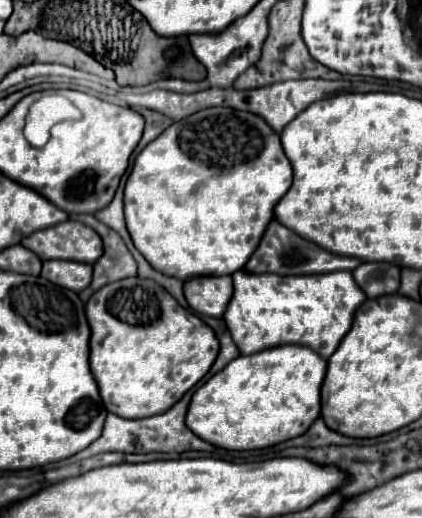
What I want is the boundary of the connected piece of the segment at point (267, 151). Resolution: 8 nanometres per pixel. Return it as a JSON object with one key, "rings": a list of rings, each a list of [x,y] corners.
{"rings":[[[209,107],[209,109],[197,111],[189,117],[173,123],[171,127],[167,127],[155,141],[151,141],[135,157],[135,165],[133,165],[133,169],[127,177],[127,183],[125,183],[127,229],[131,233],[131,239],[133,239],[135,247],[161,273],[167,273],[171,277],[179,277],[183,281],[189,279],[189,277],[197,277],[197,275],[233,275],[235,271],[239,271],[247,263],[251,253],[257,249],[269,221],[273,219],[273,207],[289,191],[291,181],[293,181],[293,169],[291,169],[289,159],[283,153],[281,139],[261,117],[257,117],[255,113],[249,113],[249,111],[237,111],[237,109],[229,109],[229,107]]]}

